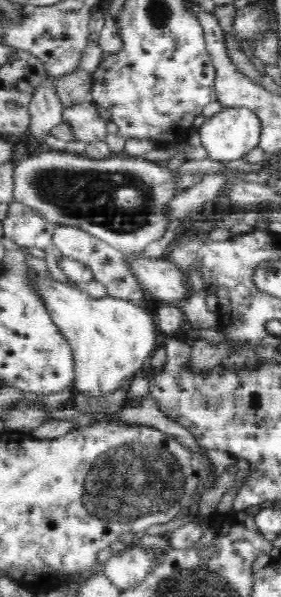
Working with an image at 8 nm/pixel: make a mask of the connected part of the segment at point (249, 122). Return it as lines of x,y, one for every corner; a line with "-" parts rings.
223,108
200,128
201,144
209,154
209,160
222,163
243,159
254,148
260,147
264,126
260,118
248,108

